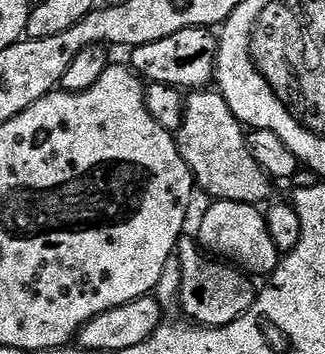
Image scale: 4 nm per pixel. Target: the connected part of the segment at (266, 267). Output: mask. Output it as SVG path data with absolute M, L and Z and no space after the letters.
M213 201L210 206L201 217L200 248L232 263L246 274L272 275L279 264L279 254L275 247L275 239L271 239L271 231L267 231L265 213L258 206L247 203Z

